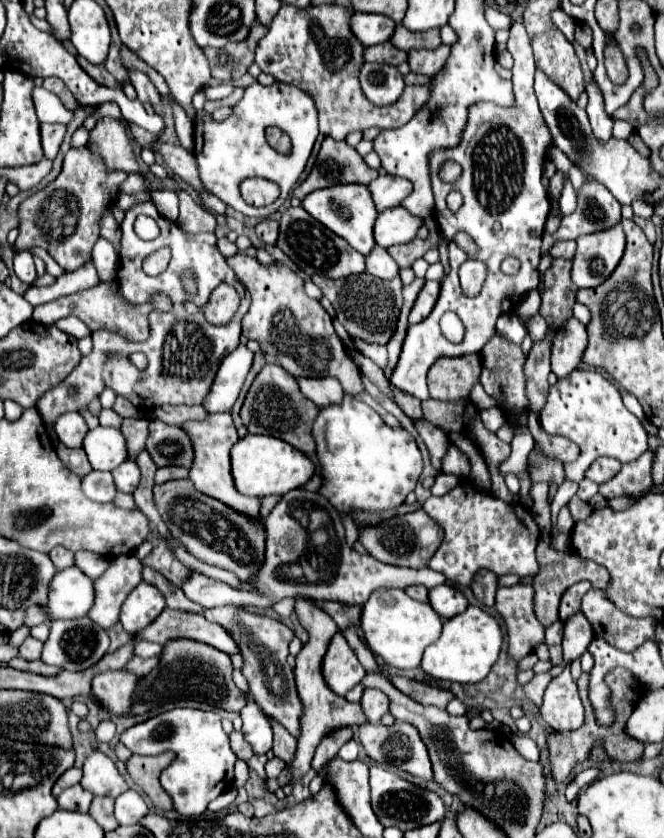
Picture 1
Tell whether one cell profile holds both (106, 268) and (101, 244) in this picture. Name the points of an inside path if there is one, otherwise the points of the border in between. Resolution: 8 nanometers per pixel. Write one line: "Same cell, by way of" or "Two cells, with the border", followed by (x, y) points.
Same cell, by way of (101, 256)

